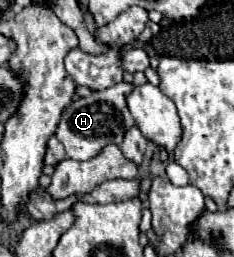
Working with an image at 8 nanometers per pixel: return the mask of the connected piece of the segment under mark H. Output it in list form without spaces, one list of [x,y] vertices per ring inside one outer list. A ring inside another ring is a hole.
[[[119,82],[119,84],[115,84],[111,88],[105,88],[101,92],[93,92],[87,98],[77,98],[77,100],[73,100],[63,110],[63,116],[59,120],[59,126],[57,126],[55,136],[65,146],[67,158],[73,158],[73,160],[89,160],[103,146],[107,146],[111,142],[121,144],[123,134],[135,124],[135,120],[129,114],[127,102],[125,102],[125,98],[127,98],[127,94],[131,90],[133,90],[133,84]]]

